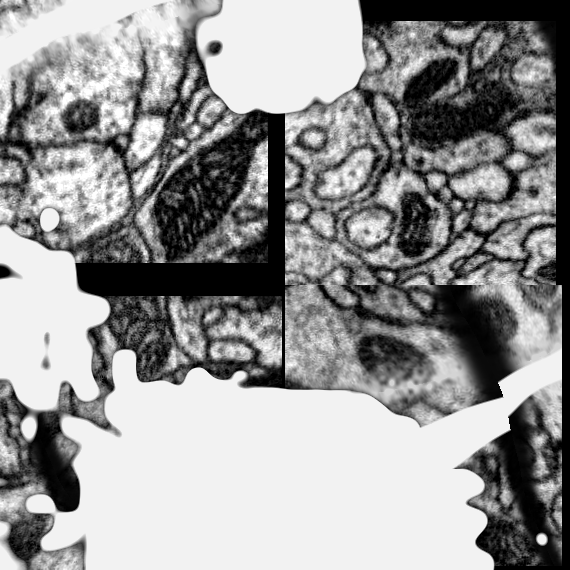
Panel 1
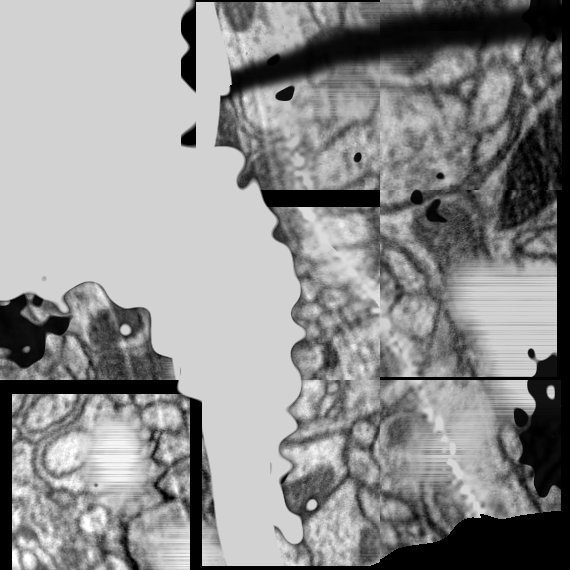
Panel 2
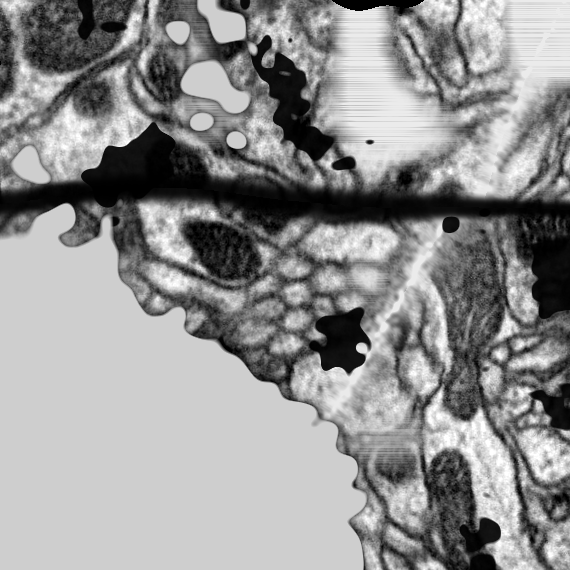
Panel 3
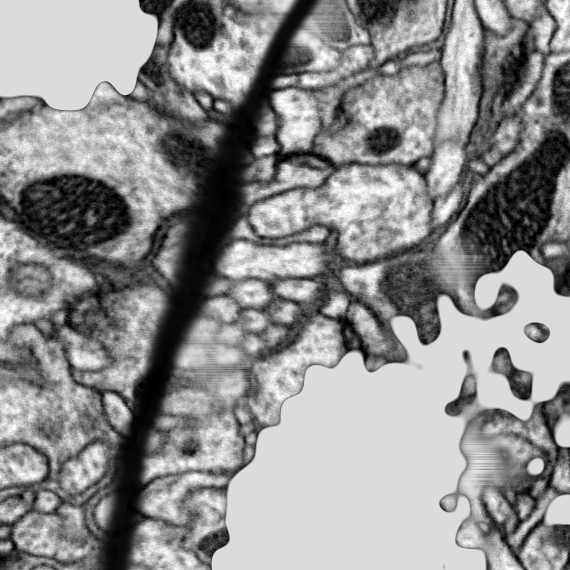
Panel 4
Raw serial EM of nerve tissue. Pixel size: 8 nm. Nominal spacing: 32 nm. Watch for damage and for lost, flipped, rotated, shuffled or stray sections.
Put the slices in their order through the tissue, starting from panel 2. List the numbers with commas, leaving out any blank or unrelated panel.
2, 4, 1, 3

